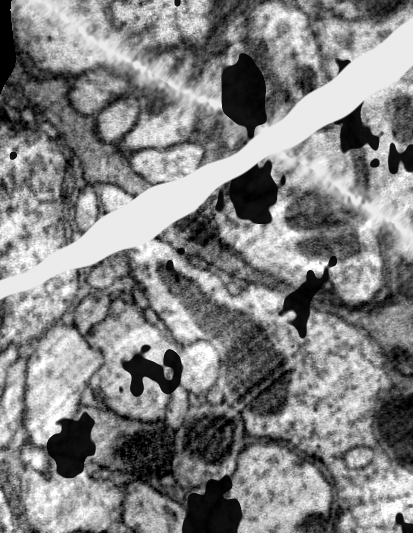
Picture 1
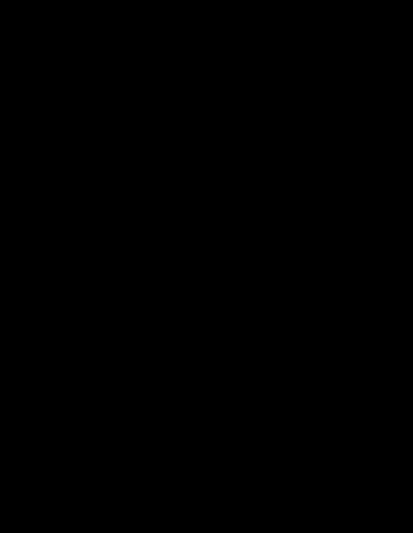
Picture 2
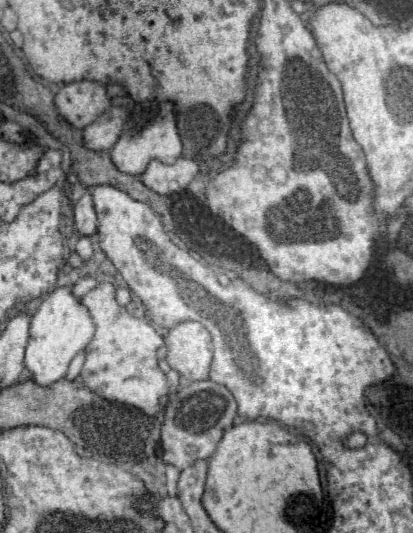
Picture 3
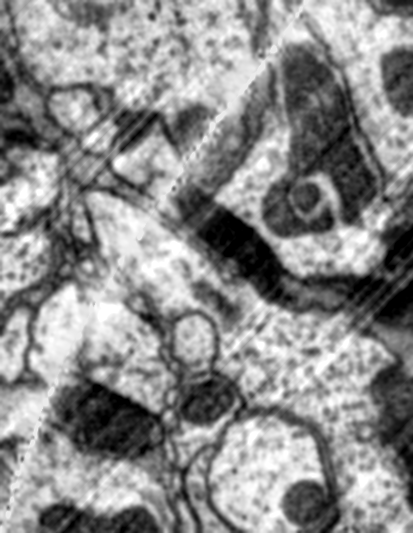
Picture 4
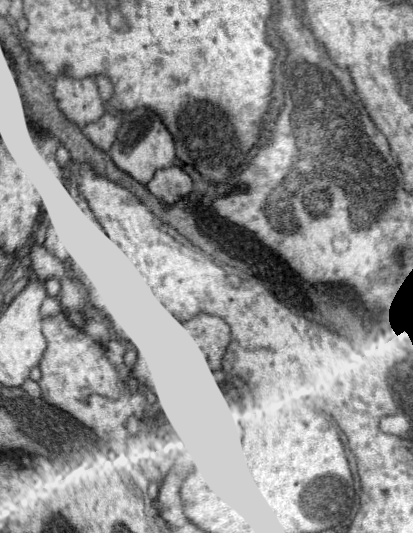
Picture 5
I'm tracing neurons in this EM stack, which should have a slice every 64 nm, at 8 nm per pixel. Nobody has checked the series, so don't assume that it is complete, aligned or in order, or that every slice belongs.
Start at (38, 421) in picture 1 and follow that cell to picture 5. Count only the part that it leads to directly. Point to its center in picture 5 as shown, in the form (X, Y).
(17, 343)

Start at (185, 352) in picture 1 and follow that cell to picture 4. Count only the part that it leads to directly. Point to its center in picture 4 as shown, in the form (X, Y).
(195, 337)

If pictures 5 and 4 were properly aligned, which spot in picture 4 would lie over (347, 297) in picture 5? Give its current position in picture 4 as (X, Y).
(345, 293)

